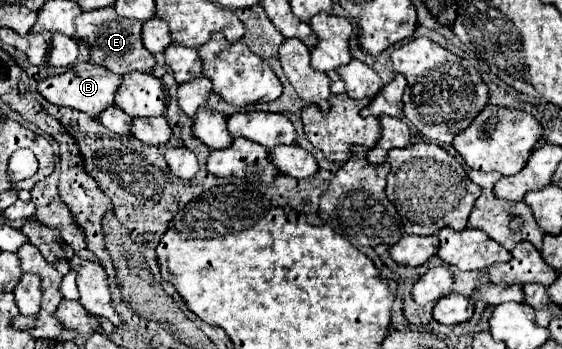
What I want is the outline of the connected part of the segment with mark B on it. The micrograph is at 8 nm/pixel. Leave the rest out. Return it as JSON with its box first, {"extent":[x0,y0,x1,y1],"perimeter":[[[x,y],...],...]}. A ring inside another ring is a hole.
{"extent":[37,62,123,118],"perimeter":[[[81,62],[81,64],[75,64],[73,68],[69,68],[67,72],[59,74],[59,76],[51,76],[51,78],[41,80],[37,90],[47,102],[51,102],[55,106],[75,108],[75,110],[87,112],[91,118],[97,118],[99,112],[103,112],[109,106],[113,106],[115,88],[119,88],[119,80],[123,80],[123,78],[113,74],[113,72],[109,72],[103,66],[91,64],[91,62]]]}

